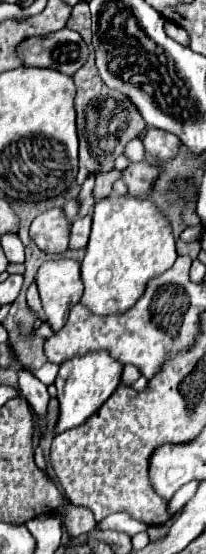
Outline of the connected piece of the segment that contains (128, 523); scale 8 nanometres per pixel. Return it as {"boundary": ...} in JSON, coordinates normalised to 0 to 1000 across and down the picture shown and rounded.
{"boundary":[[[549,926],[505,935],[476,944],[490,957],[563,957],[617,960],[631,968],[650,968],[675,960],[709,960],[718,949],[680,944],[675,940],[641,937],[641,933],[607,926]]]}

